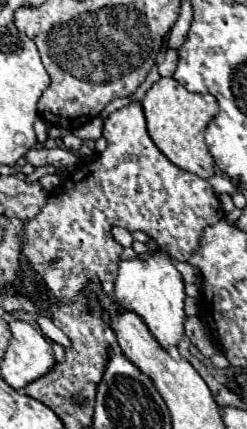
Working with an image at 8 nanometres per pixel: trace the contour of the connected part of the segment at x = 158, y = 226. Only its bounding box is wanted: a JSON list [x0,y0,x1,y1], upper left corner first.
[23,102,225,304]

